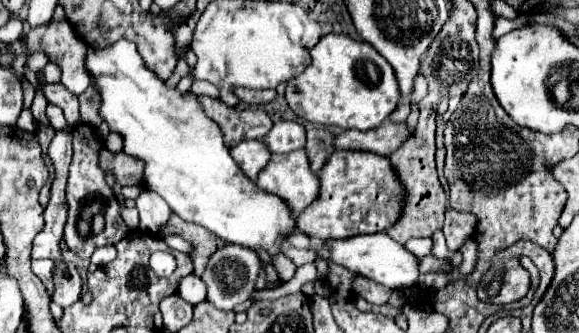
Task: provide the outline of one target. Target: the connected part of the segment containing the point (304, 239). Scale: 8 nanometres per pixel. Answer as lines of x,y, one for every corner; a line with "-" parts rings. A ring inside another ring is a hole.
294,229
292,237
288,237
288,241
290,241
294,247
298,247
298,249
308,249
308,247
310,247
310,237
304,235
300,229

